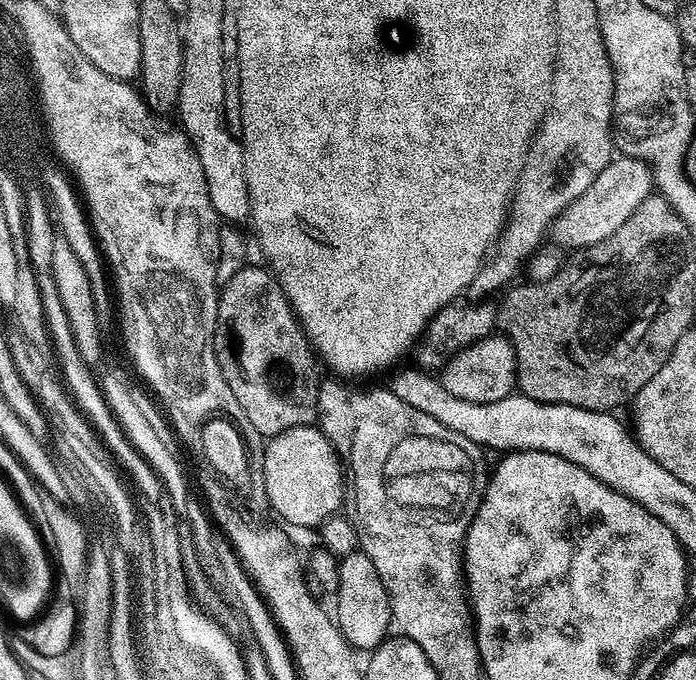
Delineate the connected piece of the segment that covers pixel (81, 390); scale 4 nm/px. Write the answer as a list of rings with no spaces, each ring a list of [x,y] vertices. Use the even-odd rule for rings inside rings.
[[[48,288],[48,302],[43,302],[44,317],[47,319],[54,356],[57,356],[58,364],[61,368],[59,368],[59,371],[62,376],[63,374],[65,376],[63,376],[64,384],[70,393],[73,403],[89,420],[93,429],[96,432],[98,430],[104,440],[103,445],[110,450],[118,452],[122,456],[124,464],[134,472],[134,476],[136,476],[138,482],[142,482],[142,484],[157,484],[160,482],[157,474],[154,473],[146,458],[141,455],[132,441],[128,439],[116,416],[113,414],[111,407],[109,407],[107,399],[102,395],[101,387],[95,375],[91,374],[91,367],[78,354],[77,344],[73,338],[73,332],[70,330],[69,318],[66,316],[65,307],[62,306],[61,298],[58,294],[54,294],[54,291],[52,288]]]

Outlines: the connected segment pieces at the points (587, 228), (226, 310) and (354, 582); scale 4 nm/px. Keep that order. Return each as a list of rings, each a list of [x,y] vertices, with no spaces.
[[[617,155],[606,170],[602,170],[602,174],[598,174],[598,178],[594,178],[594,182],[590,182],[590,186],[586,186],[586,190],[556,216],[550,229],[551,239],[556,239],[564,248],[576,248],[572,250],[594,246],[602,242],[602,238],[610,238],[610,234],[614,234],[614,230],[618,230],[618,226],[622,226],[622,222],[626,222],[626,218],[630,218],[630,214],[634,214],[653,192],[652,169],[647,161]]]
[[[243,266],[232,277],[223,281],[218,292],[214,350],[218,366],[222,370],[222,378],[228,383],[230,390],[234,390],[234,398],[238,398],[238,406],[247,427],[253,433],[261,432],[264,438],[271,438],[291,428],[303,428],[317,423],[322,376],[321,373],[316,373],[317,357],[314,349],[305,336],[296,313],[292,311],[279,279],[267,267],[264,268]]]
[[[357,550],[340,560],[340,585],[334,600],[334,619],[353,649],[375,650],[384,643],[389,635],[388,627],[391,629],[394,624],[392,607],[386,586],[382,586],[382,578],[378,578],[378,570],[374,570],[374,562],[370,562],[366,553]]]

